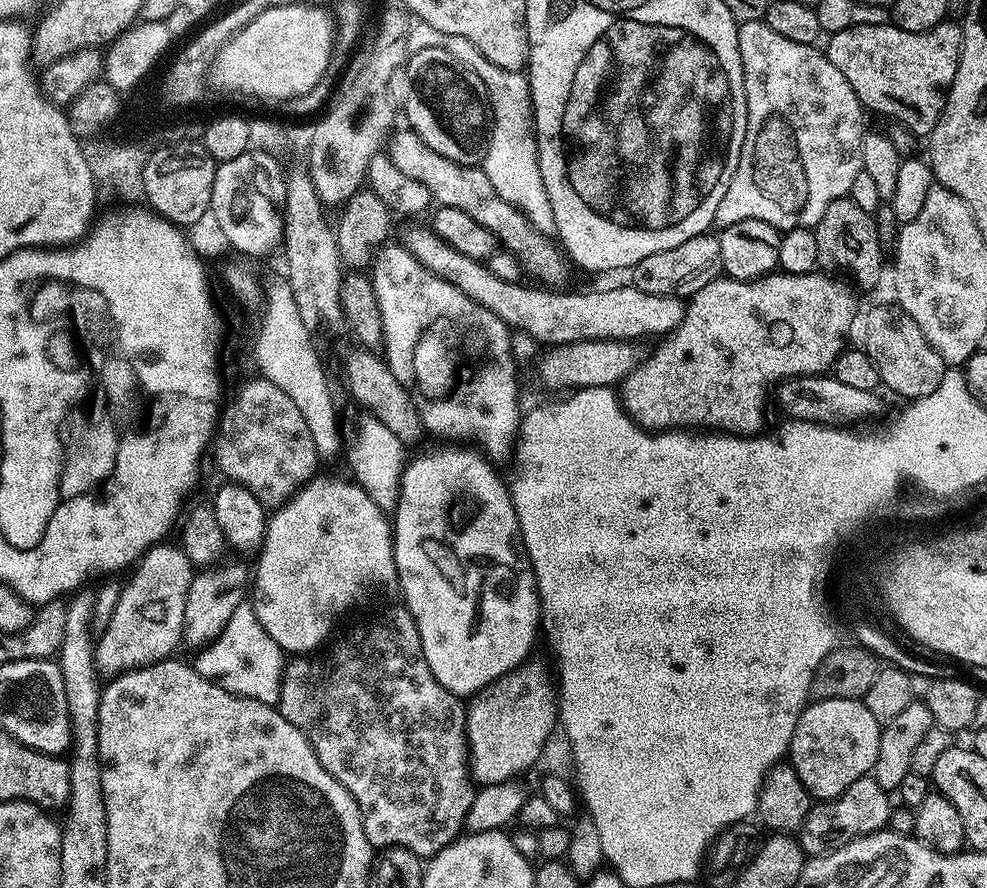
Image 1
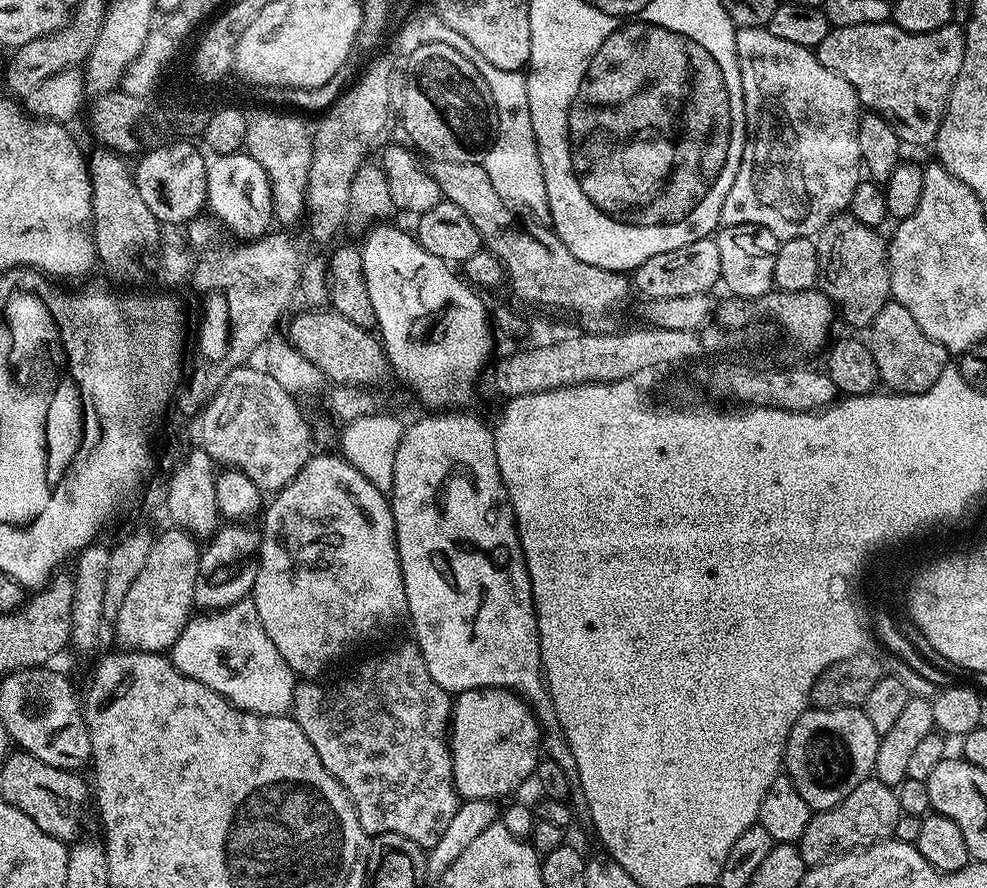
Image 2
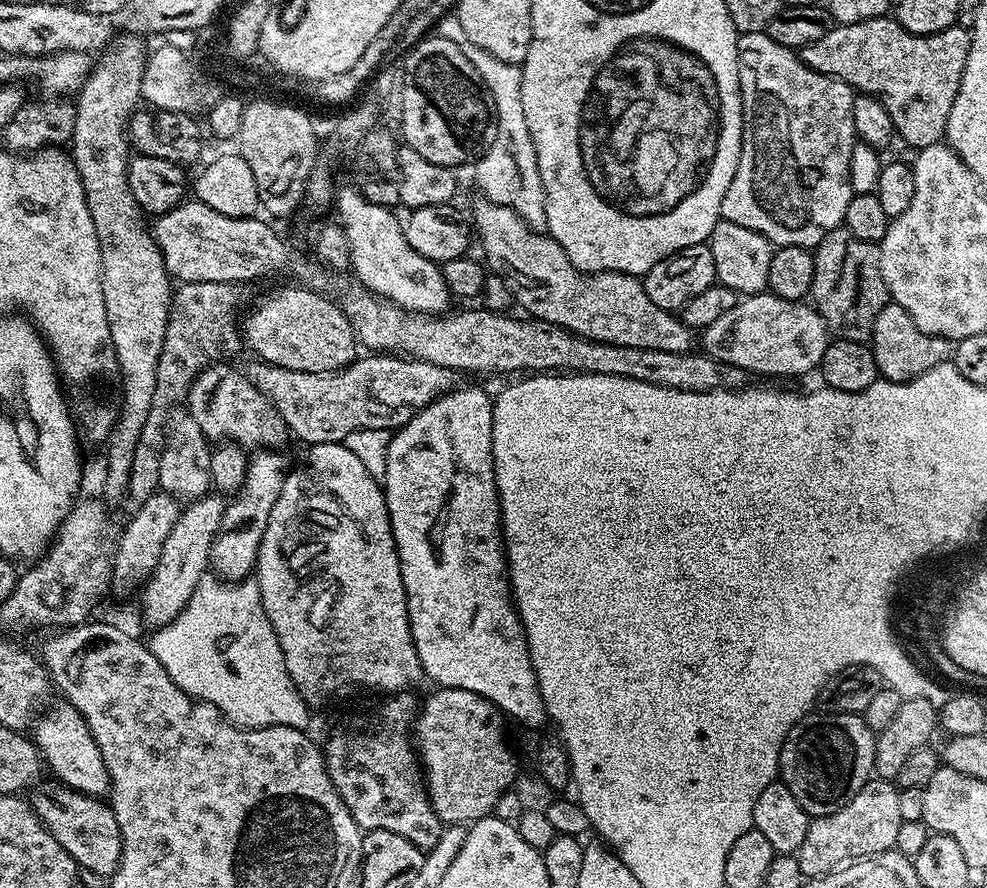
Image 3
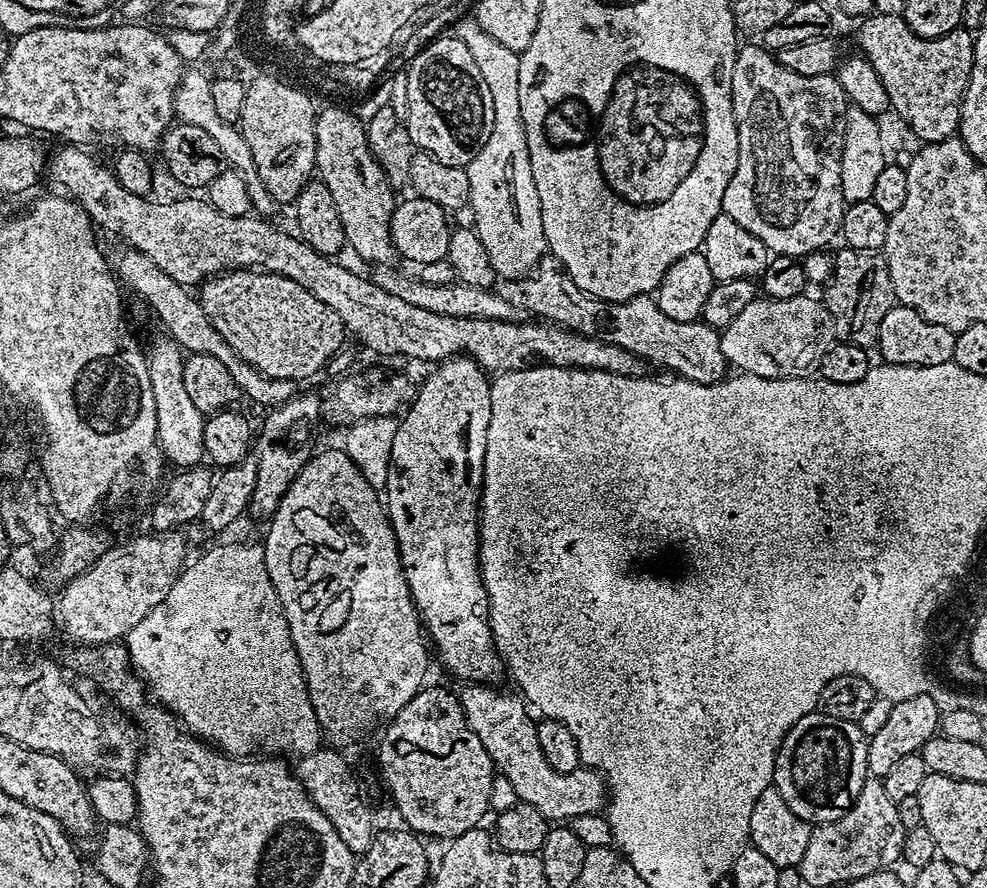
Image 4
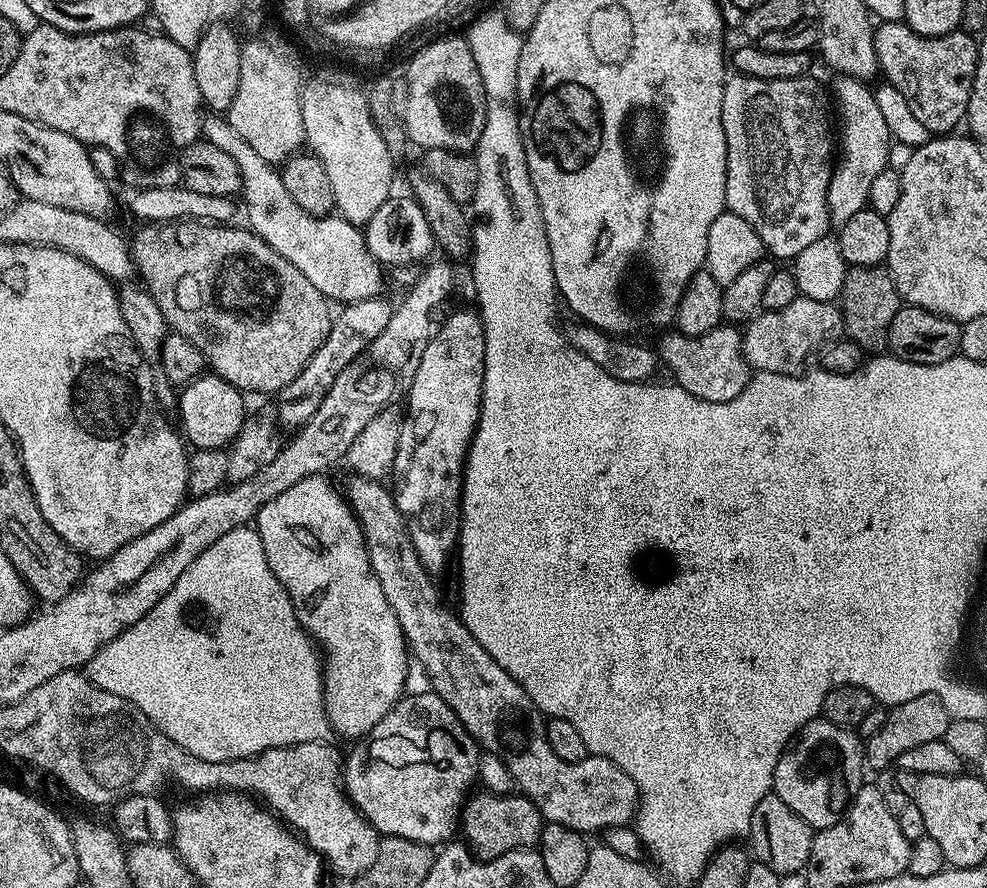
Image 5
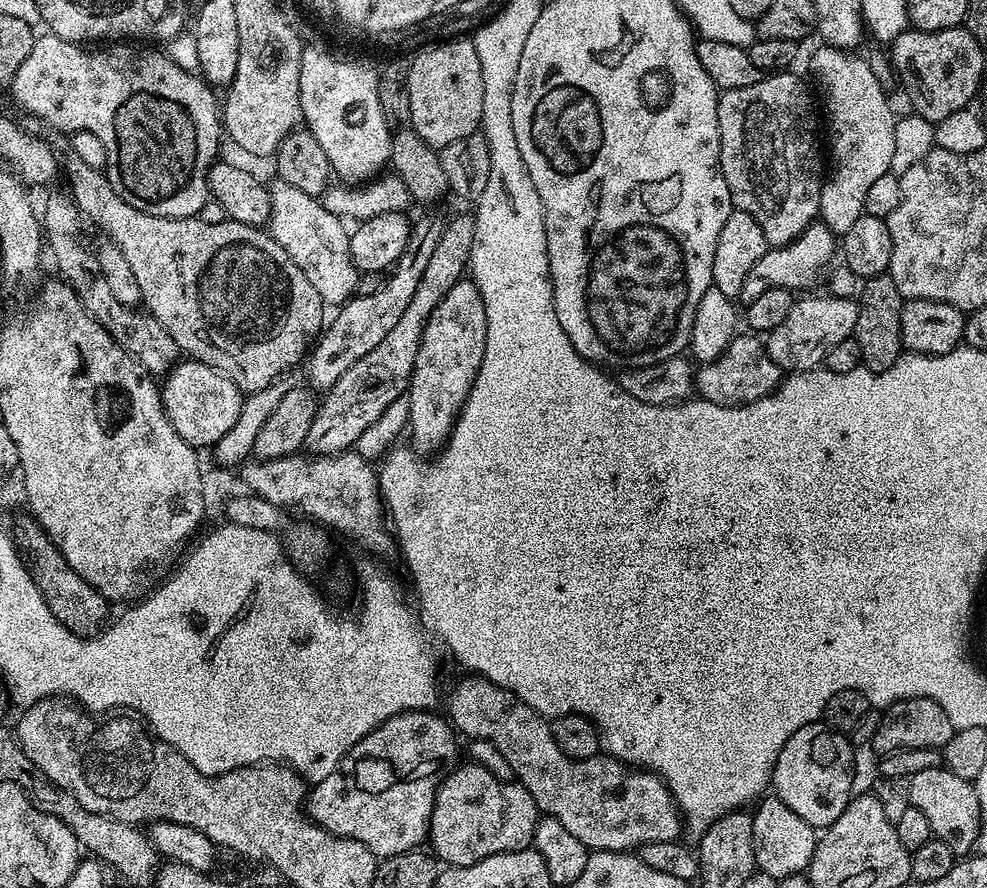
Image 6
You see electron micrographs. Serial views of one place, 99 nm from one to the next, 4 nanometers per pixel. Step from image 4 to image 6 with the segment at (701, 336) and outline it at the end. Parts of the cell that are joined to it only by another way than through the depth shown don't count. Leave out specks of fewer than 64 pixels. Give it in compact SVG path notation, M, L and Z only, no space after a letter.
M738 334L717 358L701 363L694 372L694 388L699 399L709 400L718 406L737 408L758 398L766 398L782 383L782 369L770 358L765 341L756 334Z

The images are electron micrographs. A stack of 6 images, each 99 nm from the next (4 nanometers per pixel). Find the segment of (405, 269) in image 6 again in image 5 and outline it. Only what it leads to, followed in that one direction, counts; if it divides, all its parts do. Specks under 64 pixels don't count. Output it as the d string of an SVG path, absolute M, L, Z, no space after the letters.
M375 298L349 303L340 310L340 316L338 312L332 321L332 329L326 340L306 362L301 374L298 374L298 377L278 394L280 404L276 406L277 419L285 427L288 425L299 428L310 418L314 418L314 410L322 406L322 398L326 398L330 386L334 386L334 378L338 378L338 374L342 374L342 370L346 370L346 366L350 366L350 362L358 358L358 354L366 351L370 342L374 342L374 338L382 334L382 330L386 330L386 322L390 322L392 317L393 305L387 304L384 298Z

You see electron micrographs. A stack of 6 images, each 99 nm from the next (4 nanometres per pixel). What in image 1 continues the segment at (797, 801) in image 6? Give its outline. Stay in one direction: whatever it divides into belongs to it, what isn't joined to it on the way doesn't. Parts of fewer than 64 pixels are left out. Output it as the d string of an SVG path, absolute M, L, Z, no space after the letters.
M830 698L809 703L798 718L790 749L790 763L798 778L802 778L808 795L817 801L832 800L842 794L842 790L846 790L850 782L858 782L858 778L869 775L876 766L881 727L880 721L874 718L874 714L870 714L863 699Z

